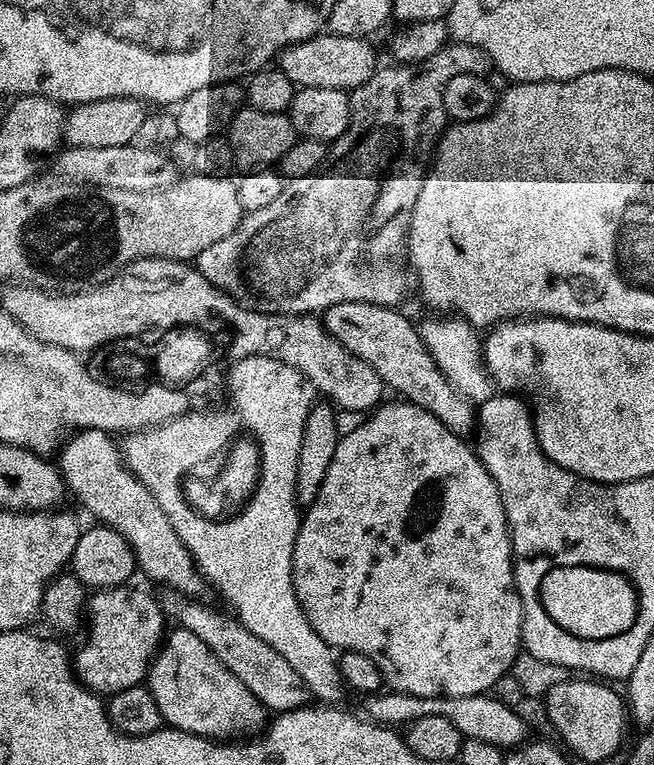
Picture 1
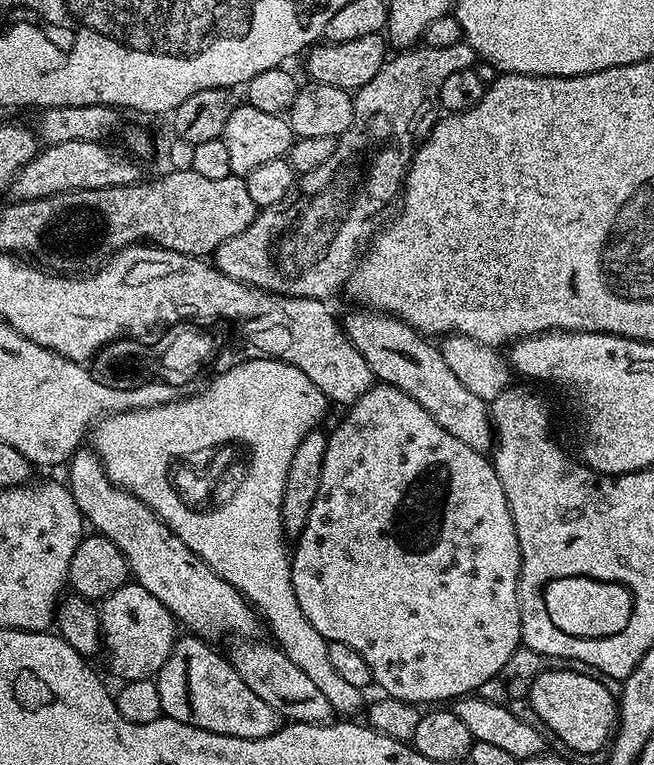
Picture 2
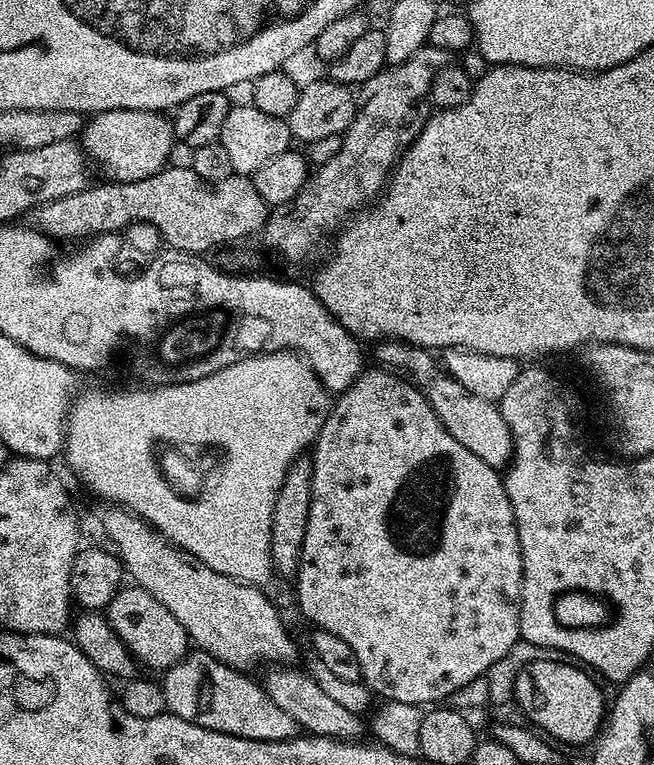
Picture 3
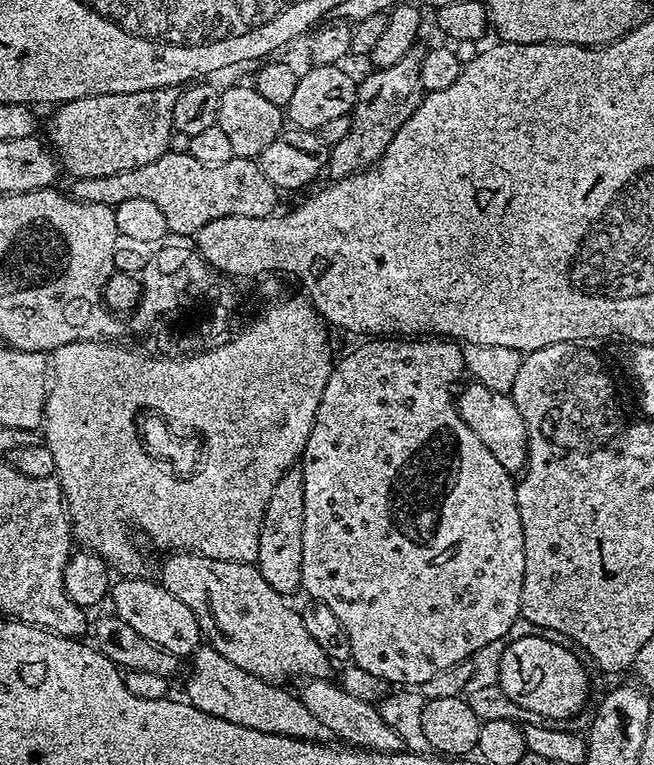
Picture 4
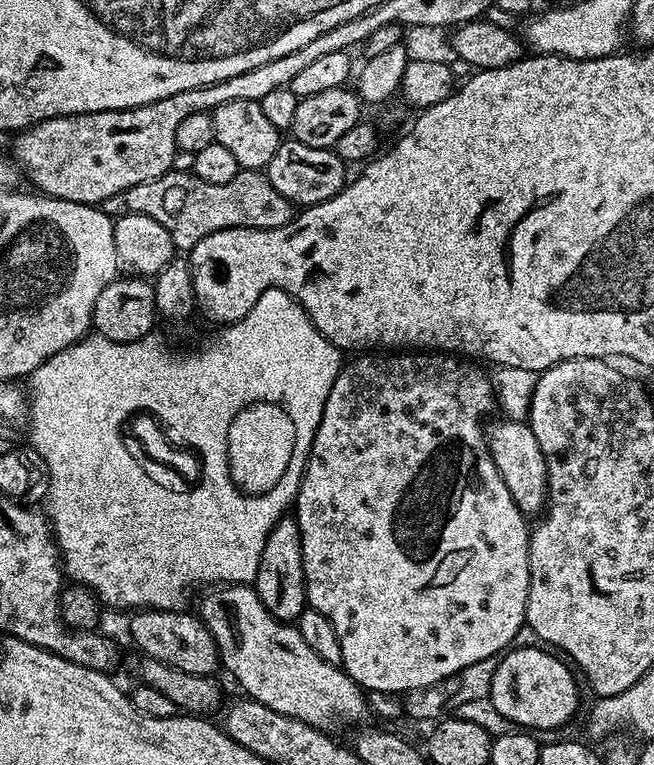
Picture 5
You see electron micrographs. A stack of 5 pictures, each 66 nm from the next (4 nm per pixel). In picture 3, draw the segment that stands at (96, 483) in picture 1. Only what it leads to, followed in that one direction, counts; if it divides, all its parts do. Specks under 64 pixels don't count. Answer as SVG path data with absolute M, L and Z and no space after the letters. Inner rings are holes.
M104 506L100 512L100 524L108 535L107 543L120 557L120 563L123 564L131 583L135 587L146 590L154 598L158 598L158 602L162 602L162 606L166 606L166 610L170 610L170 614L174 614L174 618L182 622L182 626L188 631L189 641L197 649L209 652L215 660L220 660L226 666L237 670L252 670L248 668L254 667L255 664L284 666L295 661L292 659L296 656L296 644L292 641L292 636L288 633L279 610L272 605L271 598L264 593L267 591L261 590L255 584L246 584L243 580L218 574L218 570L208 566L197 556L183 552L178 545L166 539L142 517L123 506Z

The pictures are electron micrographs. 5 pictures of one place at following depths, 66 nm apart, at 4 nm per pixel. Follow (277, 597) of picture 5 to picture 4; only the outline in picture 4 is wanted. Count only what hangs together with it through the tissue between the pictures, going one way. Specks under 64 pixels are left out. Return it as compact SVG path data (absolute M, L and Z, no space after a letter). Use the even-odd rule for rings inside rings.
M294 470L285 475L275 490L260 522L257 536L255 567L258 574L273 589L276 596L288 598L301 591L302 582L302 526L306 522L304 501L304 474Z

